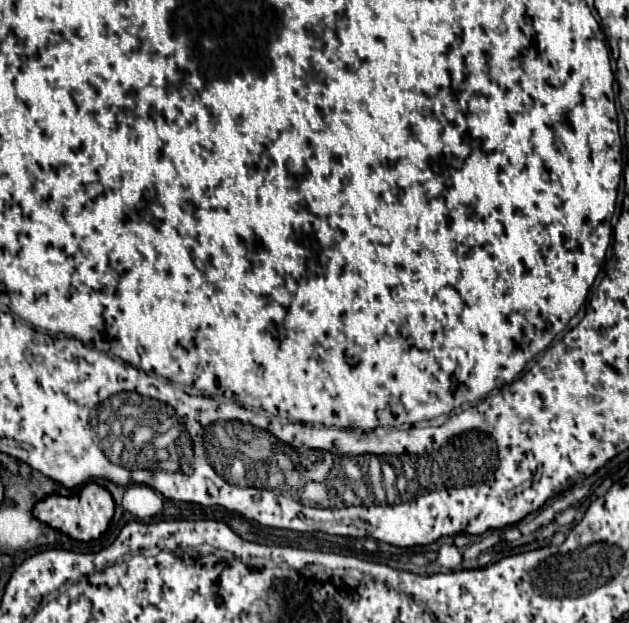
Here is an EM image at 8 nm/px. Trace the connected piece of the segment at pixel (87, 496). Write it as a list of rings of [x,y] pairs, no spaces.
[[[87,483],[81,489],[81,495],[75,495],[75,497],[49,495],[47,499],[43,499],[35,505],[33,515],[41,523],[45,523],[45,525],[49,525],[49,527],[53,527],[77,541],[93,541],[93,539],[101,537],[101,533],[107,531],[107,527],[113,519],[113,511],[115,511],[115,503],[113,503],[111,493],[103,487],[99,487],[97,483]]]

